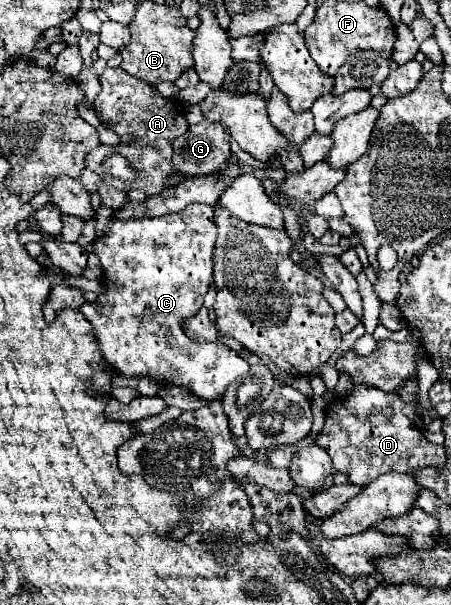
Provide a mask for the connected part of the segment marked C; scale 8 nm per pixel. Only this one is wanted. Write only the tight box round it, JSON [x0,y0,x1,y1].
[79,203,249,401]

